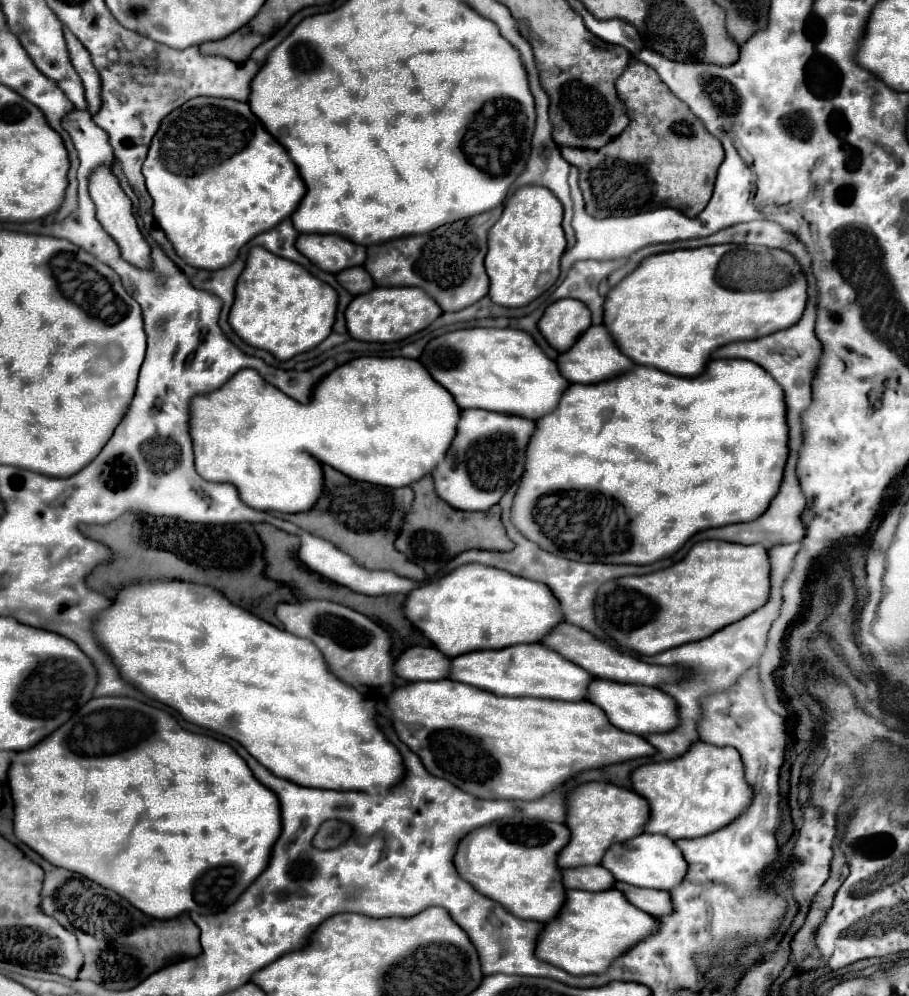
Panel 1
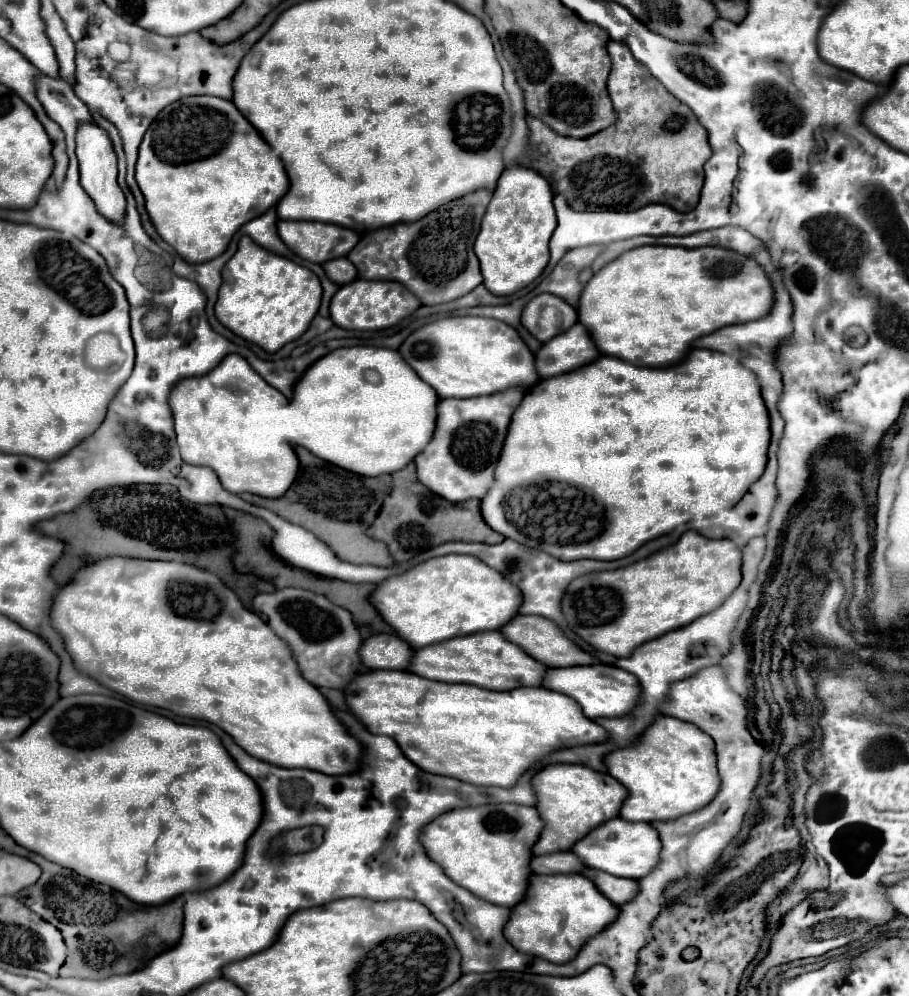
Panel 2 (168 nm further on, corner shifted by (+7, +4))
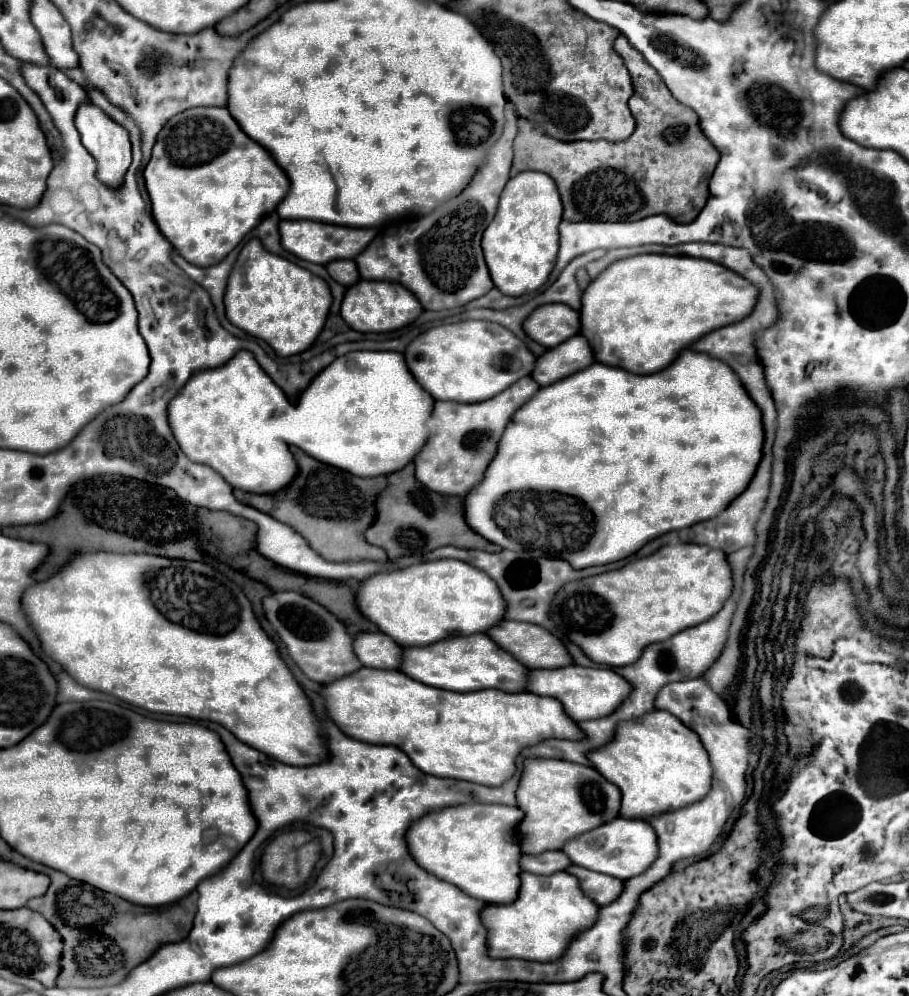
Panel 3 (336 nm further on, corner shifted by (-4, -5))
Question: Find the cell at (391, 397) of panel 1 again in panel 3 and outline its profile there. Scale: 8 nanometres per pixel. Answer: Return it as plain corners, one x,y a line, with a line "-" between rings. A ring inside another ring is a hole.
349,352
345,356
339,356
335,358
323,372
319,372
313,382
307,386
307,390
299,396
297,404
293,408
289,408
287,412
283,412
279,416
279,422
277,422
277,438
281,438
283,442
291,444
291,446
297,446
301,448
303,452
307,452
311,458
319,460
319,462
325,462
329,466
335,466
335,468
341,468
345,472
351,472
355,476
361,476
361,478
373,478
373,476
387,476
387,474
393,474
401,468
405,468
417,454
419,450
427,444
427,438
429,438
429,428
427,428
427,420
429,416
433,414
433,396
429,392
425,392
417,380
413,378
413,374
409,374
409,368
405,366
405,358
403,354
399,352

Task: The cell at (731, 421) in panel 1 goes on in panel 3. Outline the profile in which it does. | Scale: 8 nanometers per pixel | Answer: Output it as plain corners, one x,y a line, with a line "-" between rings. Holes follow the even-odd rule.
685,350
685,354
679,354
677,362
669,366
669,370
661,370
661,374
649,376
629,374
627,370
595,362
587,370
581,370
581,374
565,378
565,382
555,382
553,386
541,388
533,396
533,400
525,402
525,406
521,406
521,410
517,410
517,414
513,416
513,422
509,422
509,426
505,428
501,446
497,448
497,458
493,458
493,466
489,466
489,474
485,474
485,482
481,482
481,486
477,486
473,494
458,497
465,500
465,520
469,522
469,526
489,542
499,544
505,550
525,552
529,556
561,558
569,562
575,570
581,570
625,560
639,552
647,542
667,532
683,530
721,514
741,492
745,492
749,480
753,480
753,474
757,472
757,466
761,462
763,442
765,434
761,410
755,402
749,400
749,394
737,378
735,370
709,354

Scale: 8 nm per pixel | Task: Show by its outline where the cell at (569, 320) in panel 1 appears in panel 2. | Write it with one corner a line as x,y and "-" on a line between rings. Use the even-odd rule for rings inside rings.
552,293
536,295
522,311
522,325
540,343
550,341
550,337
556,337
558,333
564,333
576,321
576,309

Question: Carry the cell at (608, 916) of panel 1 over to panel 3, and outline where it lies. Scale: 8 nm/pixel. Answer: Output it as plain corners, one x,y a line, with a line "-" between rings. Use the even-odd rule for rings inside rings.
523,872
521,890
513,904
487,906
481,912
485,926
489,926
489,954
491,958
521,958
537,962
559,960
571,940
589,930
599,916
599,906
581,890
577,878
567,872
553,876
537,876

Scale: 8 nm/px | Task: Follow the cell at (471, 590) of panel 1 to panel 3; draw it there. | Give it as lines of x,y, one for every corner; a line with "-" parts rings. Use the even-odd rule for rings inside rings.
461,560
423,562
369,580
359,588
359,610
405,648
429,646
451,636
485,634
505,618
507,602
499,586
485,572

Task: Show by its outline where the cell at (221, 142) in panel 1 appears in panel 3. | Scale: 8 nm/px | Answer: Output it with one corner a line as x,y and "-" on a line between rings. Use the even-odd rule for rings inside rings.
213,106
189,108
163,126
145,168
145,186
153,206
153,220
161,234
195,266
215,266
221,262
289,194
289,178
273,156
241,130
227,108

